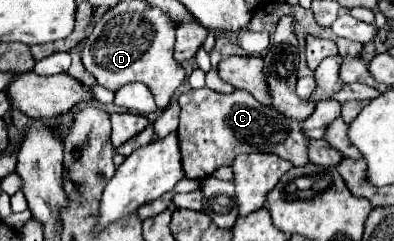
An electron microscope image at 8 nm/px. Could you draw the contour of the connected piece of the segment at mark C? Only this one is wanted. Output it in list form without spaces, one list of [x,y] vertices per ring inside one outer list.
[[[210,88],[188,90],[178,98],[182,108],[178,140],[182,154],[182,168],[186,178],[204,180],[218,168],[230,166],[234,156],[244,152],[270,152],[294,166],[304,166],[308,138],[300,130],[298,120],[290,120],[270,106],[260,104],[250,92],[234,90],[230,94],[212,92]]]

